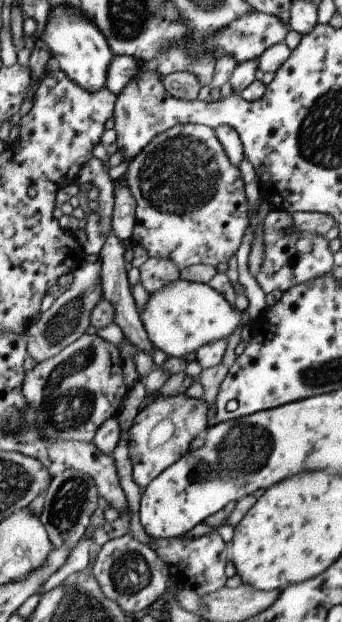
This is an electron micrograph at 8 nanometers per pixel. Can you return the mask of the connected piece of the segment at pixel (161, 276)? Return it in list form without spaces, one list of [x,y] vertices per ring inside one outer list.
[[[147,258],[139,266],[139,281],[148,294],[179,278],[179,269],[166,258]]]

